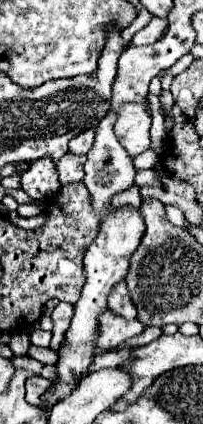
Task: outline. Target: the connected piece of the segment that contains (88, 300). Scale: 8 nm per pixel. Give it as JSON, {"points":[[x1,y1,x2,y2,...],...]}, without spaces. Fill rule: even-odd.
{"points":[[131,205,113,209,111,213,107,213,101,219,101,231,95,237,95,241,87,247,87,253,85,253,85,277,87,277,87,283,85,283,85,287,81,291,79,301,75,303,75,315,73,315,71,325,67,329,67,333,65,333,65,343,59,349,59,361,55,365,57,373,59,373,59,379,53,383,51,391,45,395,49,407,55,405,59,399,67,397,77,387,77,383,79,383,77,377,83,371,87,371,89,363,93,361,95,339,97,339,97,315,107,309,107,295,113,289,113,285,119,283,121,279,125,279,131,255,139,247,143,233,145,233,143,217]]}

